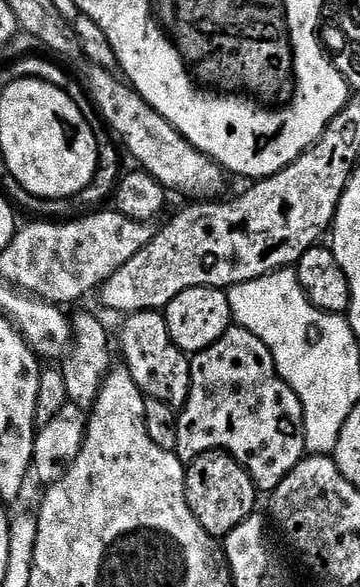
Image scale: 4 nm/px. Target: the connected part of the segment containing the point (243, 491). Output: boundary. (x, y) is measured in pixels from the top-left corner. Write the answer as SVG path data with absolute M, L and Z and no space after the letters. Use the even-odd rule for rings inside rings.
M207 451L201 455L201 461L197 461L197 465L193 465L193 471L187 471L185 493L189 501L189 509L193 509L193 517L197 517L199 524L210 535L225 537L230 531L237 529L237 525L241 525L241 521L252 518L254 511L251 510L255 507L257 488L247 470L232 455L225 451ZM201 469L207 473L207 477L215 477L213 489L207 485L209 493L205 493L205 499L201 499L201 493L199 493L199 497L195 497L195 477ZM213 471L219 471L219 473L213 473Z

